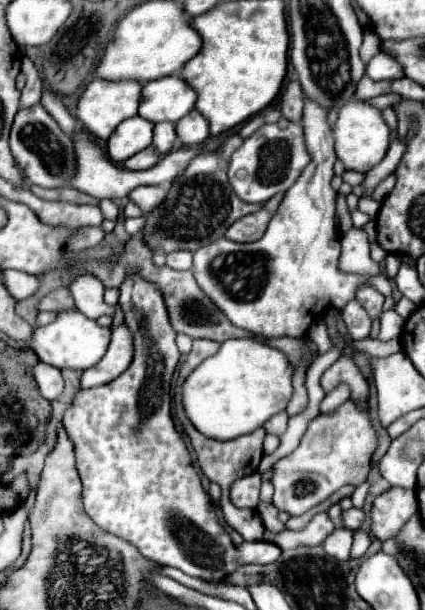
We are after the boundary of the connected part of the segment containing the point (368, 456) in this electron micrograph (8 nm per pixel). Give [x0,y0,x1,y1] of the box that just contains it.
[271,400,377,516]

